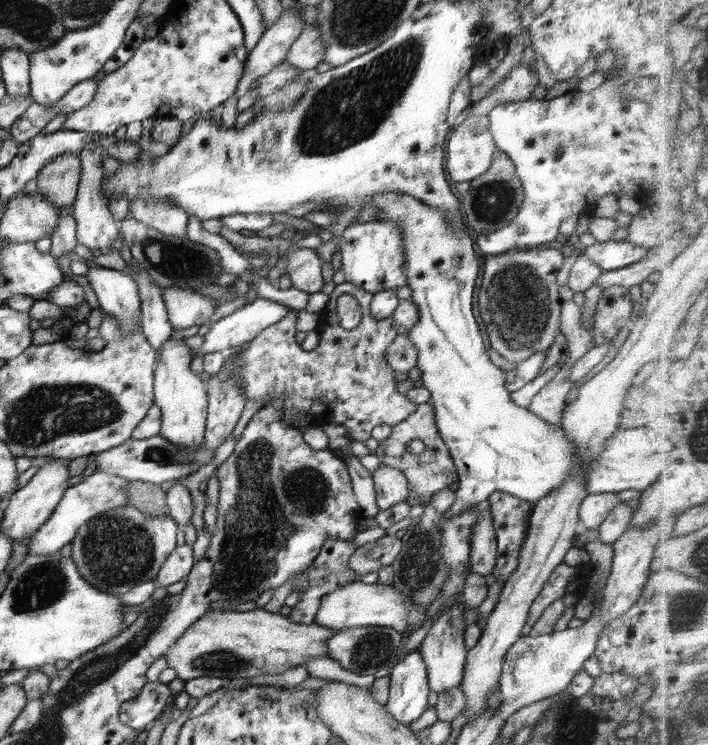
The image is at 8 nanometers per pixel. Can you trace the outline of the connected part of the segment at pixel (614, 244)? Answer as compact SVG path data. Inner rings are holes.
M596 241L581 251L590 261L597 264L603 271L626 268L636 264L644 258L647 249L643 246L634 246L631 242L624 241Z

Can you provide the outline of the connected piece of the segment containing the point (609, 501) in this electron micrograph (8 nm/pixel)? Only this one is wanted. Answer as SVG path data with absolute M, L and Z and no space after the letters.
M618 493L586 495L578 509L580 525L586 529L597 529L618 503L622 503Z

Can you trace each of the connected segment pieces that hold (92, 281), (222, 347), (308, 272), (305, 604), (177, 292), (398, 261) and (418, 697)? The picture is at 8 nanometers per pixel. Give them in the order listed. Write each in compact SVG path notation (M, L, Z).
M99 266L90 267L85 277L98 298L99 308L117 320L121 332L139 326L141 300L132 276L125 271Z
M257 298L251 304L246 303L232 314L212 323L210 330L204 335L202 346L200 349L191 348L191 355L194 358L197 355L204 356L213 352L229 351L232 347L243 346L250 342L260 331L266 330L268 326L272 326L276 322L280 322L291 311L291 308L286 305L265 298Z
M305 247L292 249L285 269L292 280L292 287L310 294L321 292L325 284L321 264L322 259L316 250Z
M355 536L350 541L328 538L324 542L314 562L305 570L305 575L294 581L293 591L301 593L298 602L293 606L288 616L291 622L298 622L298 624L315 623L316 613L318 613L322 597L356 580L357 574L349 567L349 558L356 549Z
M175 287L161 289L167 315L175 330L200 326L216 312L217 304L196 291Z
M354 222L344 230L336 247L342 254L345 282L356 284L372 294L408 285L403 234L396 222Z
M412 651L390 672L386 711L398 721L409 725L428 709L429 683L422 654Z

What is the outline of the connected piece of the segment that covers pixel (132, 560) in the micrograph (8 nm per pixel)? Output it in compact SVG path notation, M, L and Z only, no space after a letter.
M119 506L83 524L71 540L72 554L80 574L92 586L123 595L143 582L154 581L168 555L177 547L177 522L169 515L144 516L133 506Z

